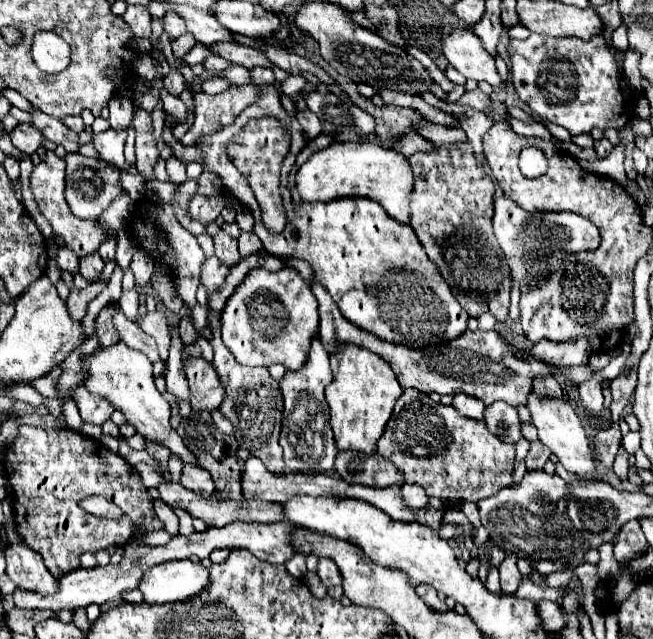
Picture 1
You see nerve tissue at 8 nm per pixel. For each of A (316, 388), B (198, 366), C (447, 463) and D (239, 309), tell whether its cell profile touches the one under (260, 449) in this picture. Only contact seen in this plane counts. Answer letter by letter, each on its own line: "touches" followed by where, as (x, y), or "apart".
A: touches (281, 427)
B: touches (221, 384)
C: apart
D: touches (232, 352)

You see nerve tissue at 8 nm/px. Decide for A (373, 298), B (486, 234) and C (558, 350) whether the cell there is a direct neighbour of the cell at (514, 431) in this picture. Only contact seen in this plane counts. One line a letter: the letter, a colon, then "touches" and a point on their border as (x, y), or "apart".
A: apart
B: apart
C: apart

